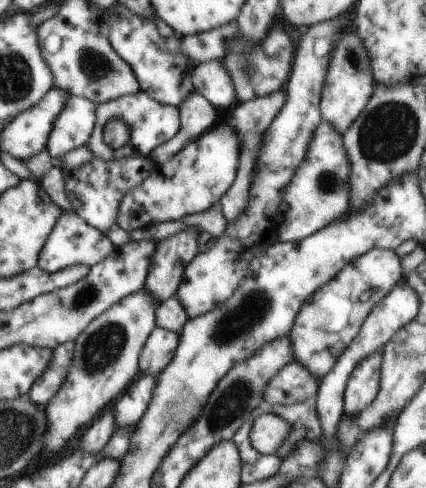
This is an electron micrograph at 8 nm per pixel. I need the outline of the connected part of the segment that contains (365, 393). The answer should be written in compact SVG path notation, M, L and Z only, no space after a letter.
M377 351L365 357L352 370L344 393L344 415L356 416L373 403L380 389L380 369L383 363L382 351Z

